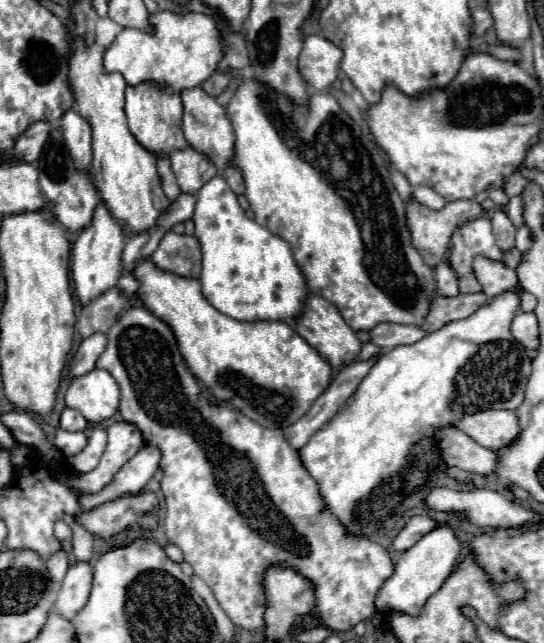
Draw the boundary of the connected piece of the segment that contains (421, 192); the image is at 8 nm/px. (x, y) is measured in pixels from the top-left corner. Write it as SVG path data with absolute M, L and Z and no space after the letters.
M429 187L415 189L415 191L413 191L413 197L415 197L421 205L425 205L425 207L429 207L429 209L441 209L441 207L443 207L441 195L437 195L437 193L435 193L433 189L429 189Z

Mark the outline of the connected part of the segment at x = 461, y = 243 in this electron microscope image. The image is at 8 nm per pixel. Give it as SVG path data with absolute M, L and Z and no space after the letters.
M487 217L473 219L465 225L461 225L451 239L451 251L447 261L457 273L459 279L459 291L461 293L477 293L481 291L481 285L477 279L473 279L473 255L485 255L489 259L503 261L503 251L497 247L493 233L491 233L491 223Z

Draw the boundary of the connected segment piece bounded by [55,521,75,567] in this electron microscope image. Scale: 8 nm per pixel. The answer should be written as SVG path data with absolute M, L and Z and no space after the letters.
M59 521L55 525L55 537L65 545L65 549L69 553L69 557L71 557L71 561L69 561L71 565L69 567L73 567L75 565L75 559L73 559L73 533L71 533L71 527L65 521Z

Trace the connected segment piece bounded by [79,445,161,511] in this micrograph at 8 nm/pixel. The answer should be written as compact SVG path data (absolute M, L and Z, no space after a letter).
M145 445L131 461L127 461L123 465L123 469L115 475L113 483L109 483L109 487L99 491L97 495L81 495L81 499L79 499L81 509L89 511L109 499L143 491L145 485L149 483L149 479L153 477L153 473L157 471L159 461L161 461L161 451L157 447Z

